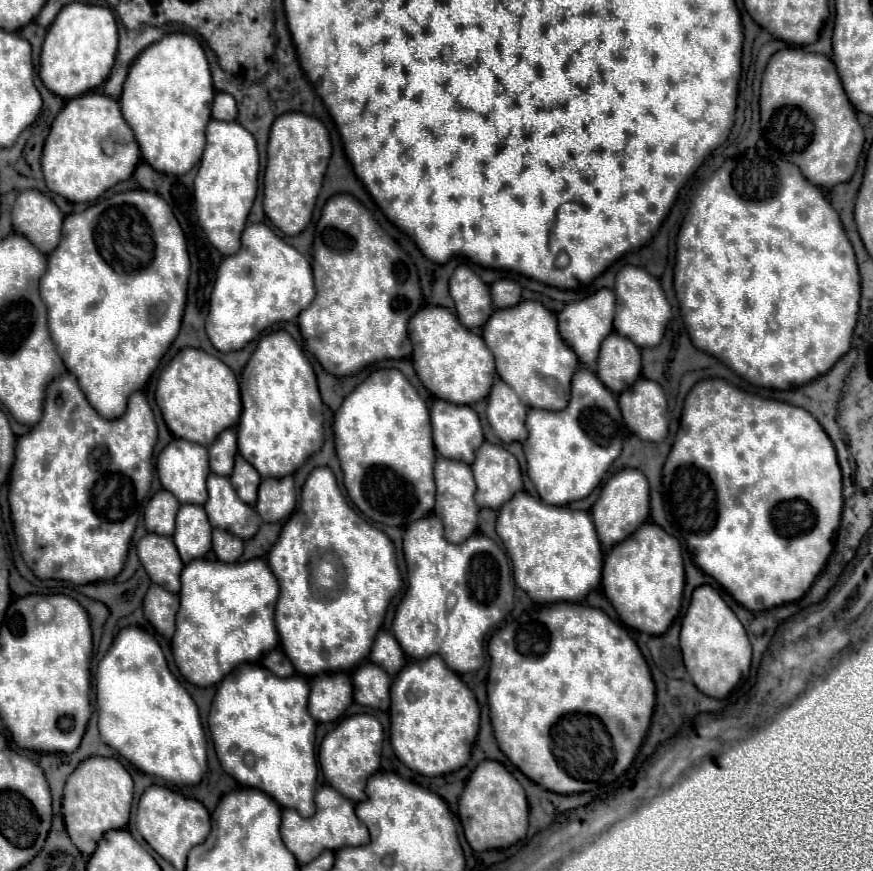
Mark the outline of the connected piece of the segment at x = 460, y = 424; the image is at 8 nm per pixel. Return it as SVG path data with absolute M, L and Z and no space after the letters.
M435 400L431 406L431 426L437 454L467 464L473 462L475 450L483 442L483 430L471 406Z

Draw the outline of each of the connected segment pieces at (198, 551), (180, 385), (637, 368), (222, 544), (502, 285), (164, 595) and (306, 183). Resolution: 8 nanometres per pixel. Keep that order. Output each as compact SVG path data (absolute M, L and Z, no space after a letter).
M183 504L179 508L173 542L185 564L203 558L211 550L211 526L203 506Z
M183 348L161 372L155 392L165 424L177 438L209 446L223 430L235 428L241 416L241 392L235 374L219 358L197 348Z
M611 332L605 342L601 342L601 354L597 358L597 378L613 390L619 403L619 394L627 390L641 375L641 349L633 346L629 338Z
M213 529L212 549L221 562L237 562L243 552L243 540L233 538L233 534L221 529Z
M497 280L491 284L491 298L495 308L509 308L521 300L521 286L515 280Z
M151 584L143 600L145 618L157 628L159 634L171 638L175 632L175 614L179 610L179 596L165 588Z
M287 112L275 118L267 144L263 208L267 218L285 236L298 235L309 224L329 158L331 142L321 120L301 112Z

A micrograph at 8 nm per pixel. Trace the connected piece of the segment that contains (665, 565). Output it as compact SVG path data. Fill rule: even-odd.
M645 522L625 542L613 546L603 566L603 590L621 620L635 630L659 636L679 614L683 598L683 558L679 540L661 526Z

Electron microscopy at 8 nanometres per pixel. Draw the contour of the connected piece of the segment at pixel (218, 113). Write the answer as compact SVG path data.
M225 92L215 94L213 118L215 120L225 120L225 122L237 118L237 106L235 106L235 98L231 94L225 94Z

